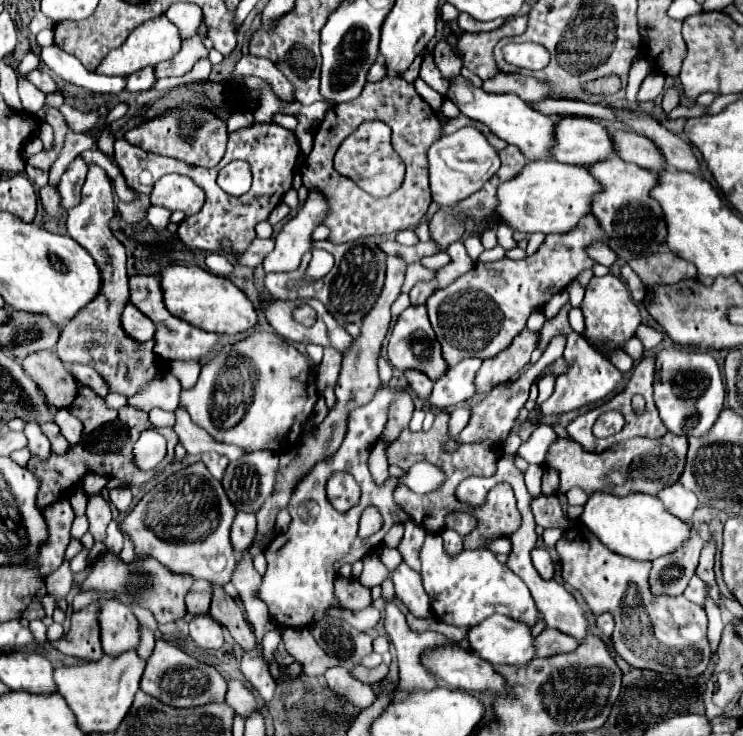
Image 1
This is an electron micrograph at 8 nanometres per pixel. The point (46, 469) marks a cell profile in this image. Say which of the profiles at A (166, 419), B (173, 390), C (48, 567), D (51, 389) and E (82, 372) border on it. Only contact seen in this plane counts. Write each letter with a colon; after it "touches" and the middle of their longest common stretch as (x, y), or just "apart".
A: touches (150, 421)
B: touches (138, 408)
C: touches (53, 502)
D: touches (75, 396)
E: touches (92, 390)

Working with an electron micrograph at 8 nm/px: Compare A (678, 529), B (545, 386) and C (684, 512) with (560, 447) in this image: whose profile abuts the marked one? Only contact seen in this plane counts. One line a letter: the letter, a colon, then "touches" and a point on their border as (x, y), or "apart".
A: touches (622, 495)
B: apart
C: touches (665, 486)

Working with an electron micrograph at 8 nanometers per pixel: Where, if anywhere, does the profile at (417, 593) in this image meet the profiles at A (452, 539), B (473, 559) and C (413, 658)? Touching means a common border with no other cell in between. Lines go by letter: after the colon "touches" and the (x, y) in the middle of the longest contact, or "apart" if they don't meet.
A: apart
B: touches (427, 594)
C: touches (392, 588)

